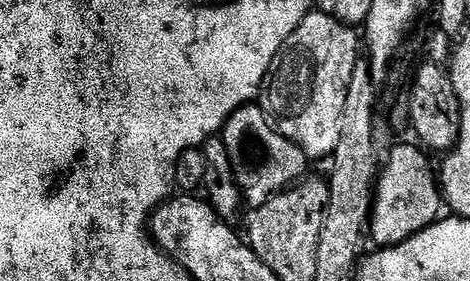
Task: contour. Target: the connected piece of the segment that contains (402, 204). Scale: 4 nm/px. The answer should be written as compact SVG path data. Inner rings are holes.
M391 145L374 183L374 205L372 219L368 224L370 236L374 236L374 246L395 246L428 228L438 221L444 210L444 199L436 170L430 167L427 151L421 145Z

